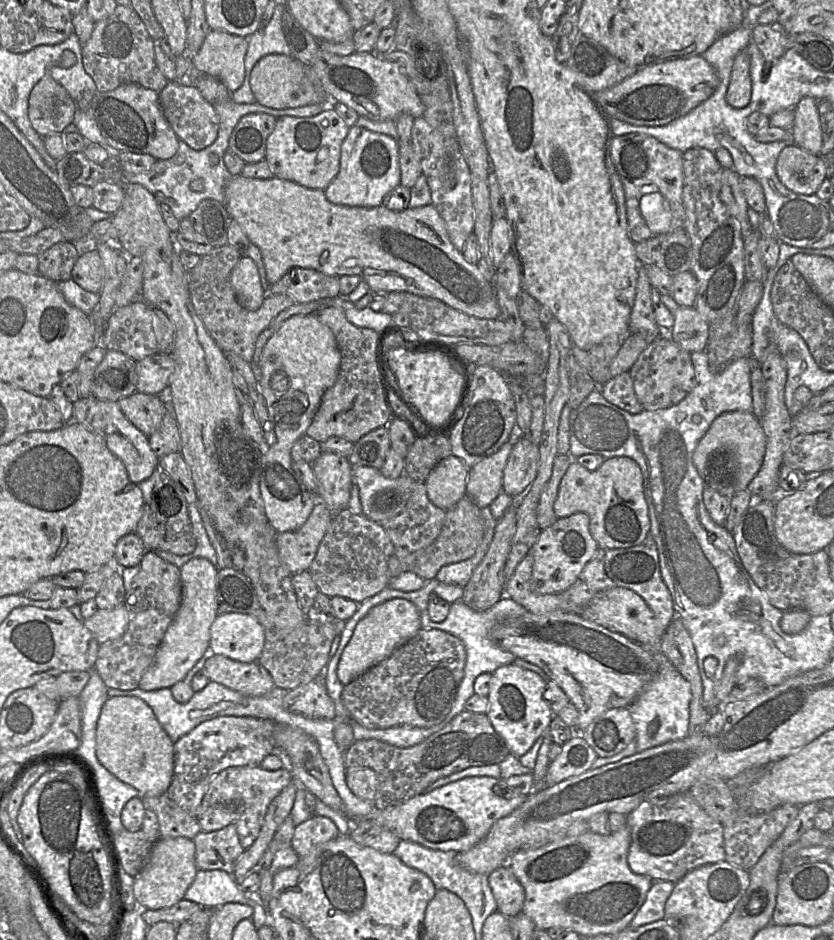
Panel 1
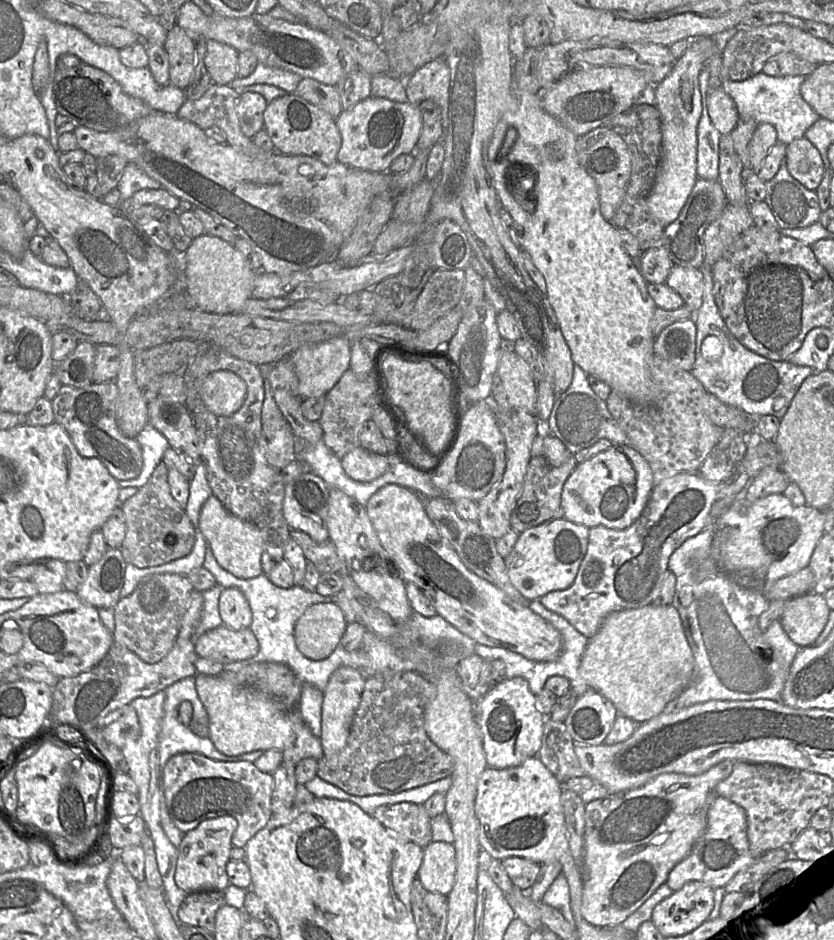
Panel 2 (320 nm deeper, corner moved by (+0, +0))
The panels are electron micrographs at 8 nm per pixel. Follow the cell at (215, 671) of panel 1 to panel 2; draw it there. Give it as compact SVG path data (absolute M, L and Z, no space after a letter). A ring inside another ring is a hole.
M221 625L202 634L196 640L195 650L200 658L225 665L254 657L259 651L259 643L250 628L232 630Z

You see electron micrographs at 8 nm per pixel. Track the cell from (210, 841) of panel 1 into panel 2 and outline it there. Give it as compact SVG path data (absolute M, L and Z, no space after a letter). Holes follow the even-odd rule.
M221 816L201 822L183 835L178 847L178 860L174 875L176 885L191 894L199 891L224 891L230 884L226 865L231 860L232 836L238 827L232 816Z

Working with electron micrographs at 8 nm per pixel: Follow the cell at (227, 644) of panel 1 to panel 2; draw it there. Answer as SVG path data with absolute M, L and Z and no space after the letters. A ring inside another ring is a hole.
M225 588L219 599L219 613L223 625L232 630L250 628L252 611L244 594L237 588Z

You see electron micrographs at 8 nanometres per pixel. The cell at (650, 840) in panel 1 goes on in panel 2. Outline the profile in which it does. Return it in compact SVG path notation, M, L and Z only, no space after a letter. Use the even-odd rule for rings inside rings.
M717 796L708 809L705 832L695 842L690 853L671 870L666 883L674 892L680 890L686 883L691 881L702 882L713 889L723 888L735 874L753 863L756 858L750 851L745 811L730 800Z

